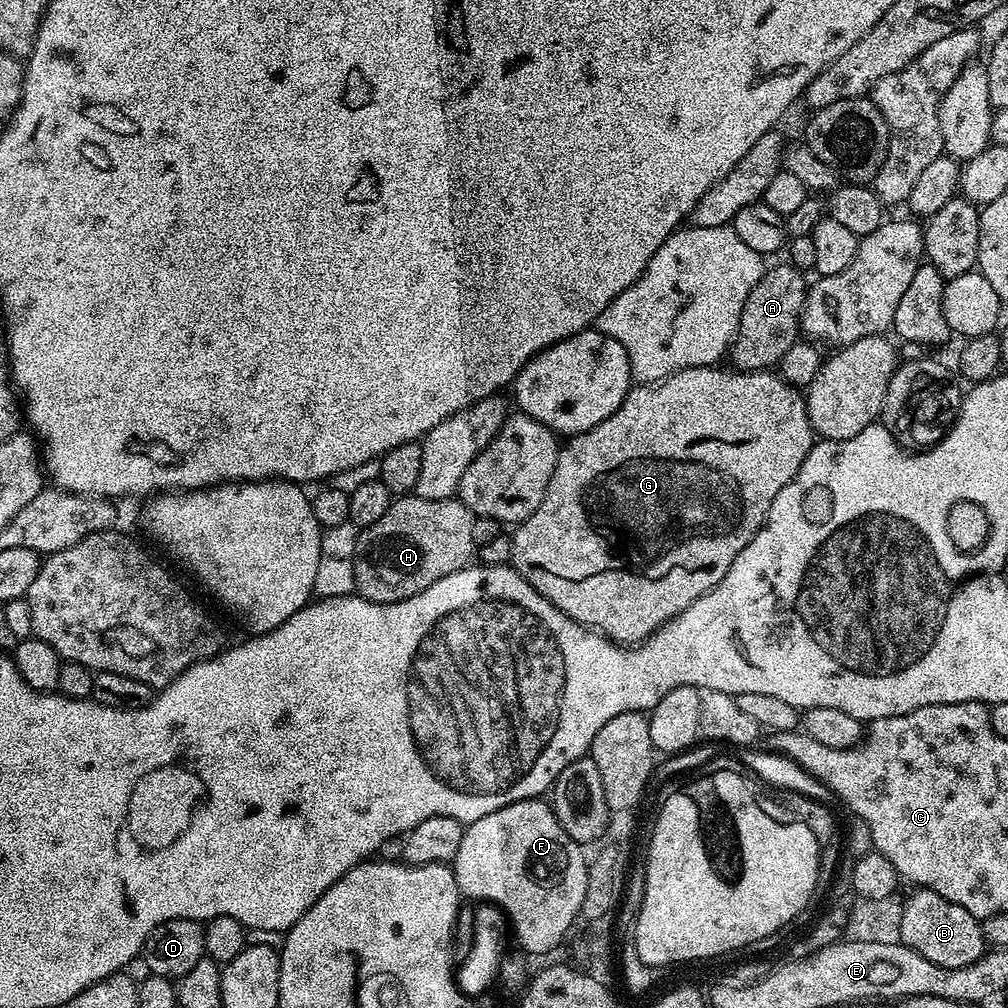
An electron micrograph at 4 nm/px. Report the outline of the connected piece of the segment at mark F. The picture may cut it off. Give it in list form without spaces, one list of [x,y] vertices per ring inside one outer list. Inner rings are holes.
[[[543,799],[519,800],[467,825],[462,834],[462,846],[458,846],[458,854],[450,867],[456,875],[461,897],[468,899],[469,896],[473,902],[495,905],[509,921],[512,919],[516,940],[525,948],[525,953],[548,952],[563,942],[564,935],[571,930],[572,923],[577,923],[582,910],[588,877],[584,852],[585,849],[562,830],[558,818]]]

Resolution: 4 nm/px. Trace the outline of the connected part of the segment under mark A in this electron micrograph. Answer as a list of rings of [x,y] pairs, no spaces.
[[[783,262],[765,267],[762,278],[750,290],[746,306],[742,306],[740,330],[730,349],[733,369],[741,372],[763,372],[779,365],[782,354],[794,346],[801,335],[800,314],[804,310],[804,300],[808,296],[809,281],[804,281],[805,273],[791,262]]]

